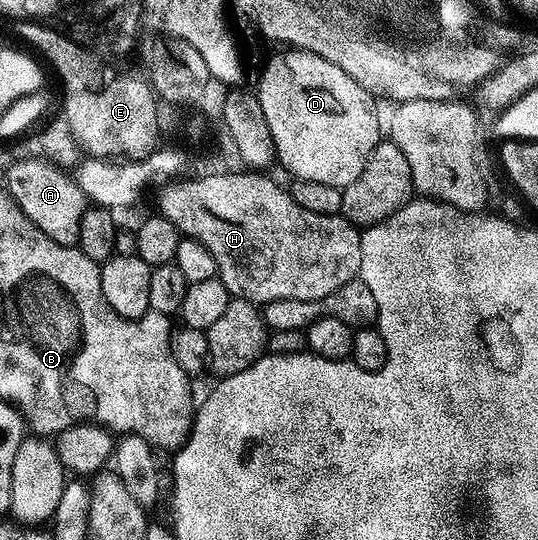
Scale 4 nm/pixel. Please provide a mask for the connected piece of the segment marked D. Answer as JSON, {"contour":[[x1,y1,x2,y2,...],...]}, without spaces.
{"contour":[[282,49,279,55,274,55,266,63,266,68,262,71,262,76,258,79,258,87,256,86,256,94,260,101,260,109,264,109,264,121,268,123,268,129,272,135,274,142,274,154,277,162,283,163,288,170,291,171,295,180,303,179,304,181,316,181,323,185,330,185,334,187,347,187,352,181,356,181,356,177,360,177,360,173,364,169,364,165,368,161,372,149,376,149,376,145,383,142,384,139,384,123,378,120,378,107,379,104,375,98,364,91,352,79,348,77,344,70,340,69,337,65,332,65,331,62,324,60,323,57,318,57,314,53,299,51,295,49]]}

